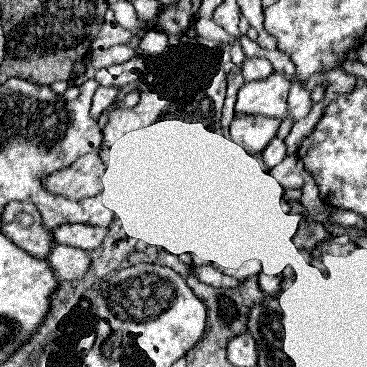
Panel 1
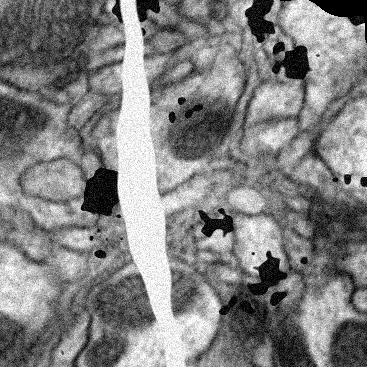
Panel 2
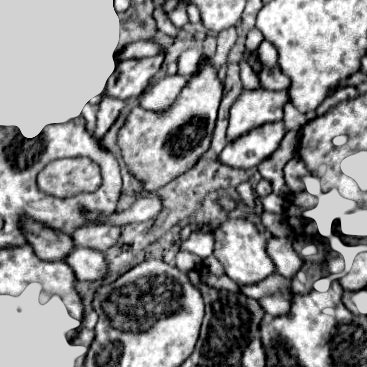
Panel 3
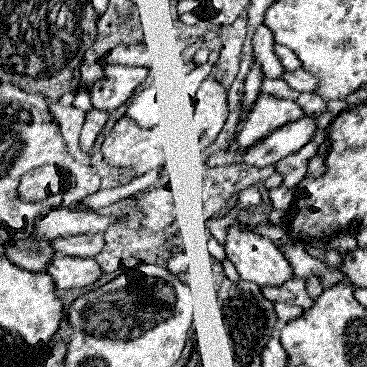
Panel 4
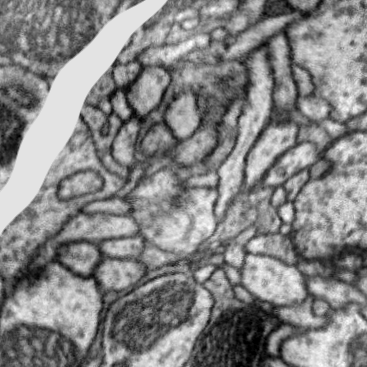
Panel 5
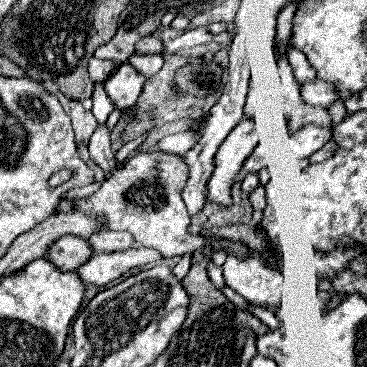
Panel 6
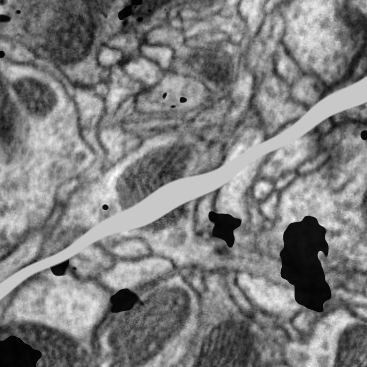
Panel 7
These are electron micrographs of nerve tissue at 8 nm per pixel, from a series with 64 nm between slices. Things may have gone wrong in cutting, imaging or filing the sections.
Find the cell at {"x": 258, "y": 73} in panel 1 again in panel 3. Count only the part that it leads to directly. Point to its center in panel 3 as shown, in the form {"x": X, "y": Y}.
{"x": 272, "y": 79}

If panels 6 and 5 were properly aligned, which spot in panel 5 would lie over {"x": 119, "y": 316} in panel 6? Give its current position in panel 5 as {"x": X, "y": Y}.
{"x": 148, "y": 319}

